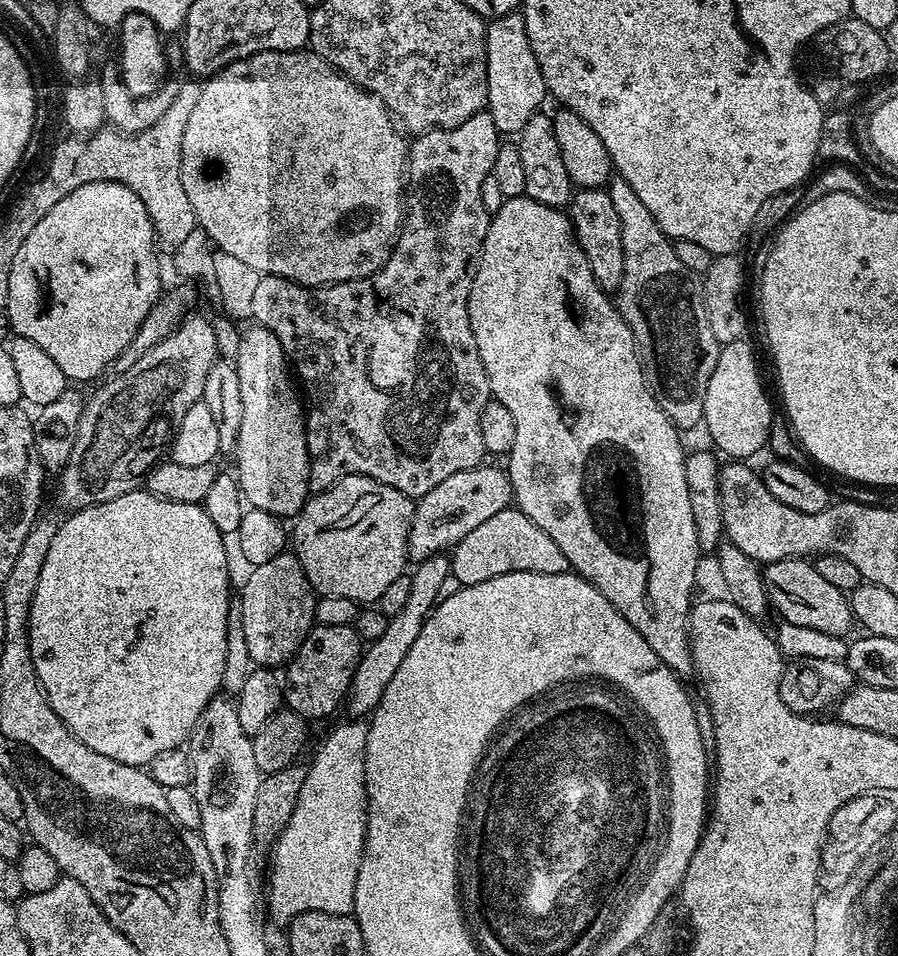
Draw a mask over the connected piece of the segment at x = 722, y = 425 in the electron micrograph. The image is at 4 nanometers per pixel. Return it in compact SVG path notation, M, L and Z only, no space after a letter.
M747 339L738 342L730 342L723 345L718 354L718 362L714 366L714 374L710 374L710 382L706 390L706 402L704 403L703 427L708 427L708 436L721 448L722 451L736 462L744 462L755 452L765 451L768 444L768 434L772 431L774 413L768 396L764 393L764 384L760 381L760 368L756 365L756 356L748 345Z

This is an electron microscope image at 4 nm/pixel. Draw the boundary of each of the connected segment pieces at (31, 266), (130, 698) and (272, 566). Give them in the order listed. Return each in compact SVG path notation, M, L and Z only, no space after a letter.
M86 182L86 186L78 186L78 190L70 190L62 202L50 206L50 210L26 234L26 242L18 249L14 257L14 266L10 266L10 278L8 279L8 323L11 331L22 338L30 338L30 342L42 346L50 359L62 369L69 381L92 380L95 376L103 377L108 372L110 362L118 358L118 354L124 347L130 346L130 338L138 334L138 326L142 326L142 318L150 314L153 304L160 297L162 285L160 285L160 260L158 245L156 243L156 231L152 228L150 214L146 214L146 206L142 206L142 198L130 190L130 186L122 186L118 182Z
M137 490L130 494L122 494L118 498L110 498L110 502L78 508L65 516L68 517L64 521L59 521L54 534L54 542L50 542L50 551L46 554L46 562L42 562L42 572L38 574L38 588L34 590L34 600L30 606L30 618L28 619L30 658L34 662L34 670L36 671L38 682L44 691L44 697L50 702L54 714L58 714L58 718L62 718L64 725L82 743L90 746L90 750L98 750L98 754L106 754L106 758L114 758L114 762L122 762L126 766L134 766L135 768L144 768L151 765L152 761L158 758L160 754L181 747L188 737L191 736L192 728L206 710L208 703L217 699L218 693L221 691L224 682L222 670L226 666L226 618L228 617L230 606L234 603L234 588L232 592L232 584L228 581L228 548L224 545L226 536L225 533L218 530L218 526L214 526L214 522L210 522L210 514L206 514L206 510L201 505L170 502L166 498L158 498L153 492L147 490Z
M288 550L280 552L270 562L262 562L251 569L244 580L244 589L239 589L238 603L242 610L242 630L246 630L246 646L250 646L250 658L253 665L273 670L287 665L293 654L300 649L300 644L314 627L316 619L317 593L312 591L310 582L298 562L298 558Z

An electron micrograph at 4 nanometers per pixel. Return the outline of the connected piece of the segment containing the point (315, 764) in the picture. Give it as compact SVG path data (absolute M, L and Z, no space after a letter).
M348 722L352 724L340 724L324 740L324 745L316 752L312 764L307 765L308 773L306 782L302 786L300 800L296 803L294 814L290 818L288 825L283 828L279 836L275 837L272 848L272 869L266 872L266 904L270 909L270 916L283 922L291 922L298 914L307 912L325 912L326 914L338 914L339 916L353 915L354 906L354 886L358 878L358 866L362 862L364 853L364 839L366 838L366 822L368 821L368 795L366 794L366 770L364 769L364 759L366 758L366 734L368 733L367 723Z

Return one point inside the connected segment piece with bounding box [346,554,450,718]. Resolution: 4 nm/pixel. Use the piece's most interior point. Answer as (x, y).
(379, 661)

